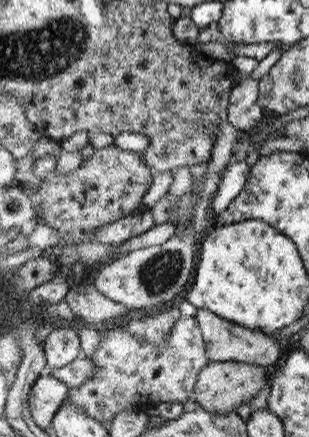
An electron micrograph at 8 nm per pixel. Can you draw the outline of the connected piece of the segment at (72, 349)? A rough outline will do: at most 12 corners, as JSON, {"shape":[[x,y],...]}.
{"shape":[[77,326],[56,327],[45,341],[49,368],[83,357]]}

